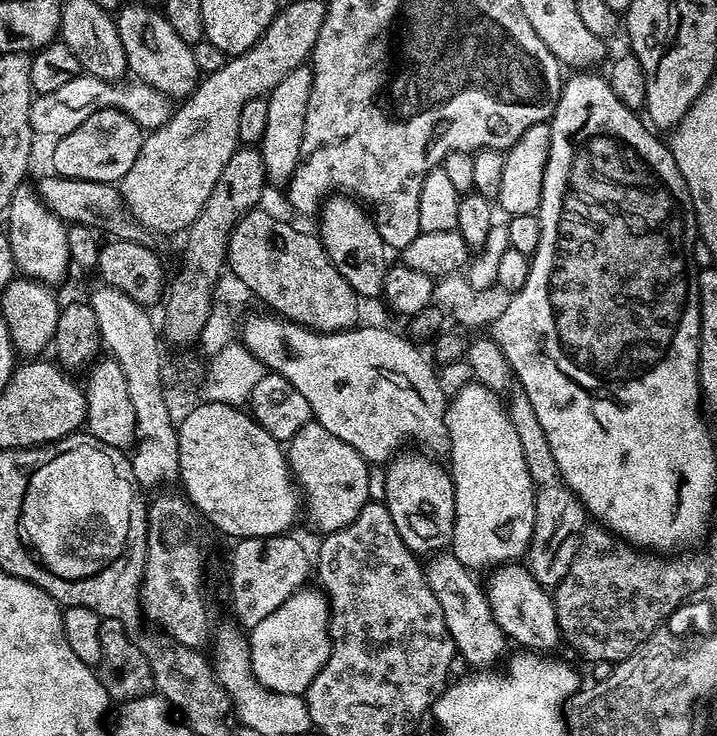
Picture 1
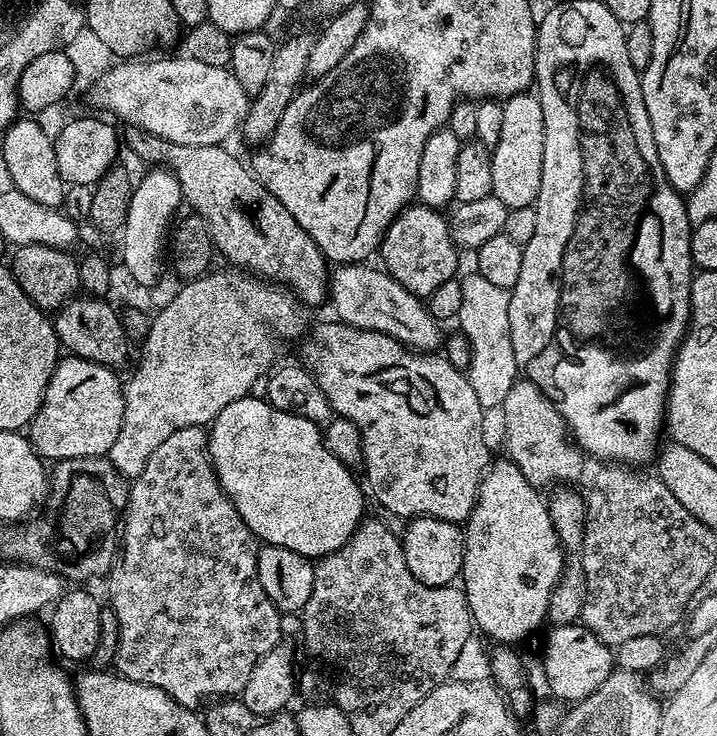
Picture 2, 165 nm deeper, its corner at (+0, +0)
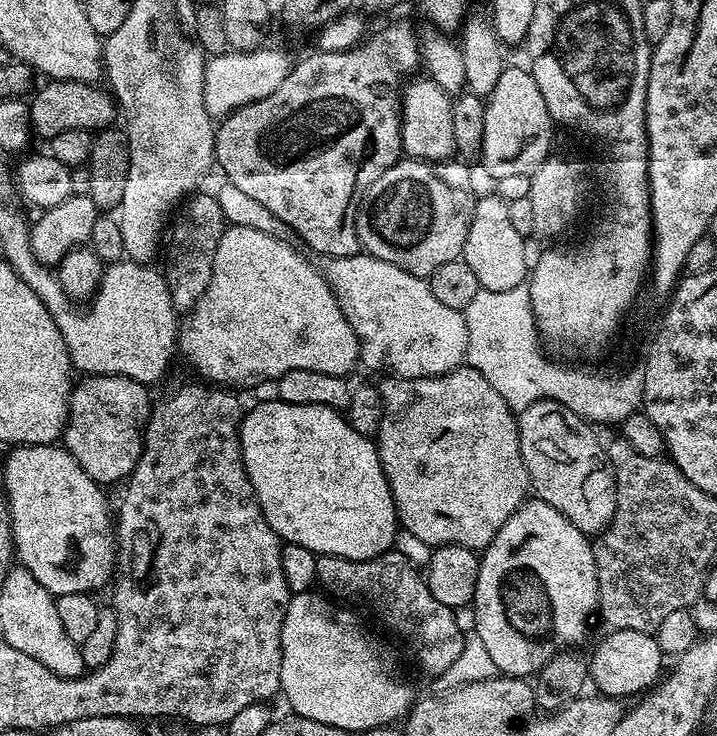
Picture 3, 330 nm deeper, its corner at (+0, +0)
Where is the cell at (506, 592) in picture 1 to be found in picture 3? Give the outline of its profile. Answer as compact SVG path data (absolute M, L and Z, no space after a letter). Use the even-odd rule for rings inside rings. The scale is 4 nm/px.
M621 628L607 634L609 636L593 650L592 661L586 664L587 675L590 680L592 676L593 682L596 683L595 691L608 698L625 698L624 696L636 698L647 693L665 671L666 655L659 648L655 635Z

